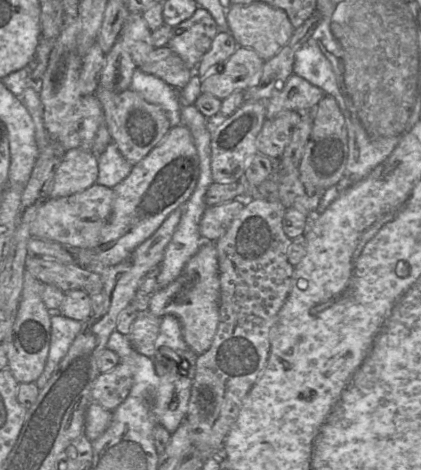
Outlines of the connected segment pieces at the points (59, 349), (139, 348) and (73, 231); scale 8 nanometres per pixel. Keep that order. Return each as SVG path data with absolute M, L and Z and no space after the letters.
M52 312L49 354L43 373L35 381L39 388L46 384L57 365L67 354L82 325L81 321L67 318L59 312Z
M149 311L137 312L137 315L138 313L140 313L140 316L137 317L133 322L130 333L127 335L127 337L129 338L132 346L138 353L152 358L156 354L155 341L159 335L161 317L157 317Z
M99 183L69 196L51 198L39 207L31 220L30 234L79 248L92 248L100 242L102 229L109 222L113 198L113 188Z

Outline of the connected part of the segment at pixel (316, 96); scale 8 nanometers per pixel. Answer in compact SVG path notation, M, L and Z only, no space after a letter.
M295 74L290 76L281 90L273 95L273 99L265 108L266 119L272 118L283 110L311 110L325 93L306 79Z

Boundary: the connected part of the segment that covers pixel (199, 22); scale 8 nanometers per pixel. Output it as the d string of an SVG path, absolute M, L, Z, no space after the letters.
M198 6L189 19L172 27L171 31L169 47L195 71L220 28L212 15Z

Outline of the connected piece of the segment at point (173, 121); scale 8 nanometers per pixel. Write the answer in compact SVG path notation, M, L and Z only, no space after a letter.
M135 69L131 87L145 101L159 106L167 114L171 126L181 124L182 104L173 87L162 79Z

